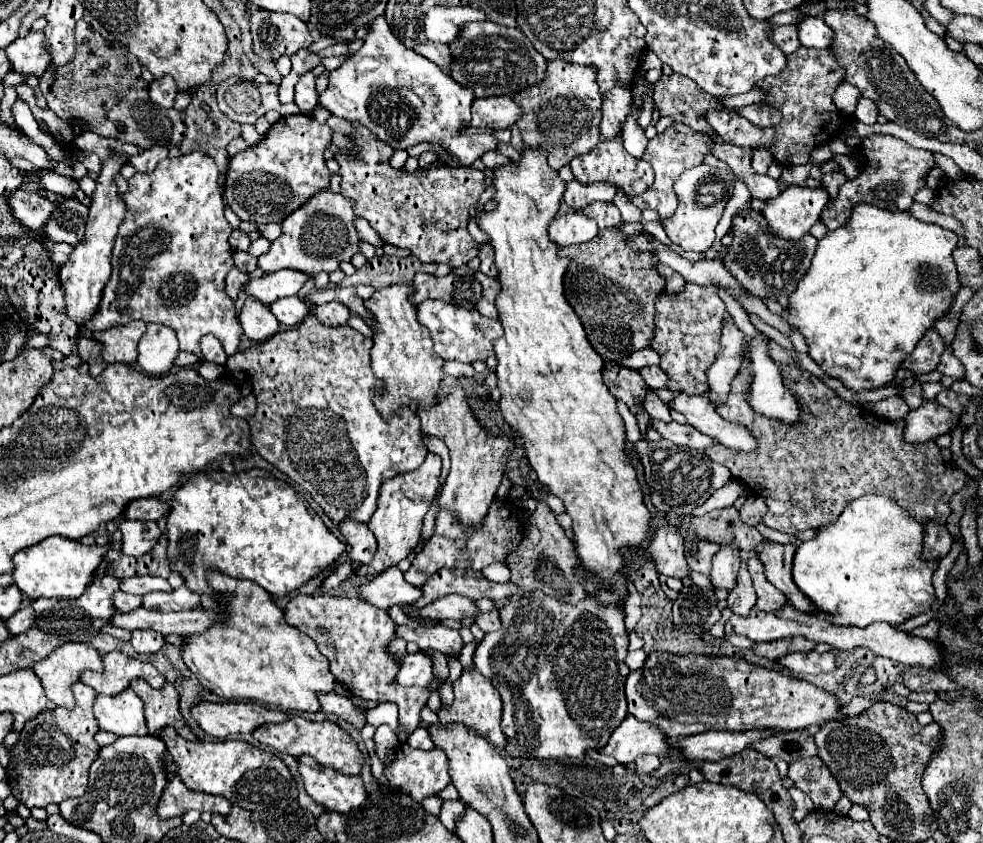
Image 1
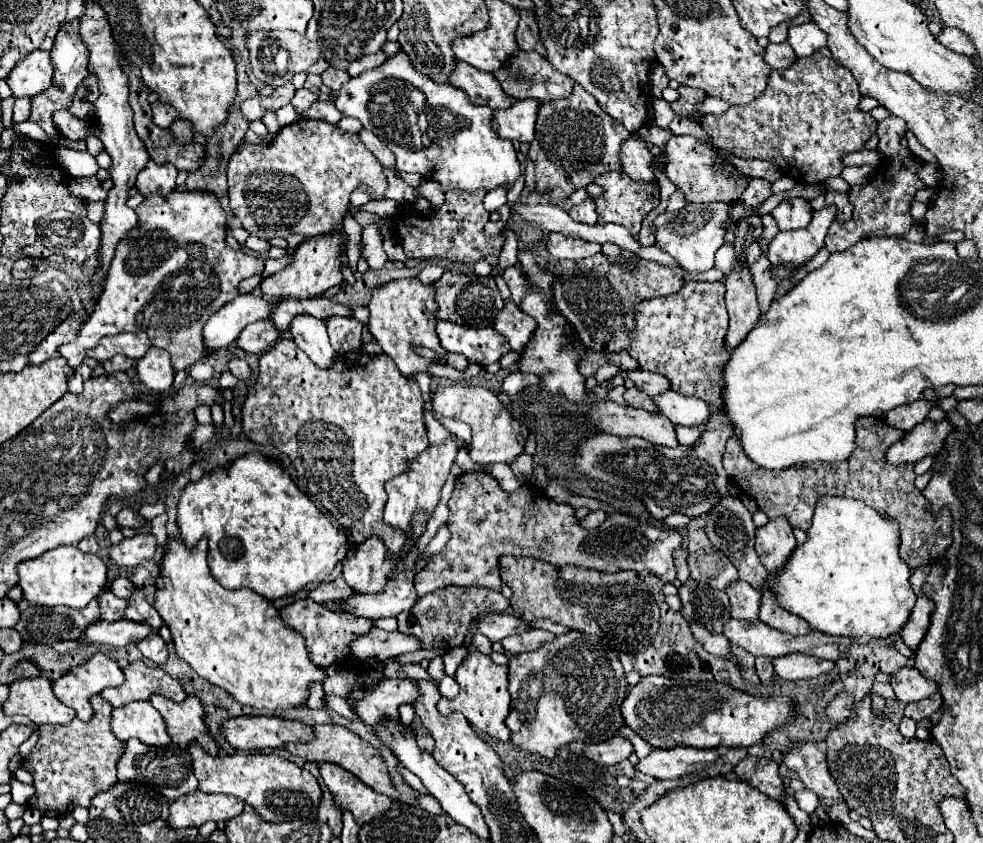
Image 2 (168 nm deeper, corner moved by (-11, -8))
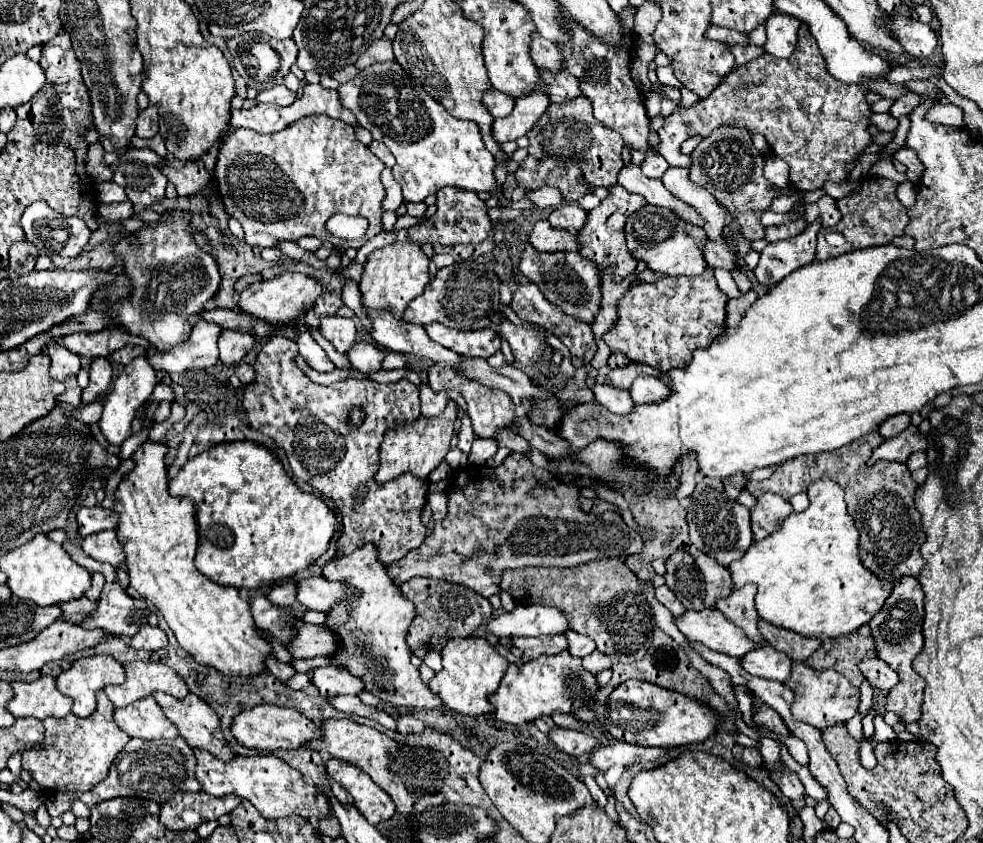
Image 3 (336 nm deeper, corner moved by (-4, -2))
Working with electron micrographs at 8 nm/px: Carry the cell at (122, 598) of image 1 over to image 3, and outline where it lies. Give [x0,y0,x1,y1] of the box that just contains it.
[61,597,97,623]

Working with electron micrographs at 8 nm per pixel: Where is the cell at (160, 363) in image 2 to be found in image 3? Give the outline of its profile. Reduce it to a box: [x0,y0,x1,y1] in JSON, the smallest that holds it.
[99,355,159,445]

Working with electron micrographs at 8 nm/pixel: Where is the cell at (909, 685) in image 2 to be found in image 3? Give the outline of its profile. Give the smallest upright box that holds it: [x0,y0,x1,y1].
[859,659,899,691]

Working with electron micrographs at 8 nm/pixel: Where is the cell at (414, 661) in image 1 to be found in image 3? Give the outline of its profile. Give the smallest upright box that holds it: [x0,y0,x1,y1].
[311,667,365,697]

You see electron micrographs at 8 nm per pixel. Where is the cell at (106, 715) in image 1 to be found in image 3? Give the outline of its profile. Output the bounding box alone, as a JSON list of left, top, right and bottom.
[113,697,177,739]

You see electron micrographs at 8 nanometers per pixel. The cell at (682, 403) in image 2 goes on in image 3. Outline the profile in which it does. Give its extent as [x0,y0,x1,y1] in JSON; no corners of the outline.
[629,377,673,405]

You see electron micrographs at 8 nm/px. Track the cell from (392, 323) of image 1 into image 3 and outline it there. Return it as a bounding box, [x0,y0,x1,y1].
[359,243,429,321]

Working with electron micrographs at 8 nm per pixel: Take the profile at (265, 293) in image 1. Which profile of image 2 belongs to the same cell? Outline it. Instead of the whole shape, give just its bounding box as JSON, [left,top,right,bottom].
[202,293,276,357]

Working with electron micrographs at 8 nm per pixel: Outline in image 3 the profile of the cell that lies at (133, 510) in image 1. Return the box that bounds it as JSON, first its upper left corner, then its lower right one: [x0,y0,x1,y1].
[77,505,119,537]

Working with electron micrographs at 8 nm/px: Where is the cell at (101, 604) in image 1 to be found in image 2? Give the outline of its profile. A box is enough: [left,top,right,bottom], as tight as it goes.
[16,599,100,643]

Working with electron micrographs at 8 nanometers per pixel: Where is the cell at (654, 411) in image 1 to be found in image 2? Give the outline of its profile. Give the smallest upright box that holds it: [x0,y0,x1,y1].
[624,387,658,415]

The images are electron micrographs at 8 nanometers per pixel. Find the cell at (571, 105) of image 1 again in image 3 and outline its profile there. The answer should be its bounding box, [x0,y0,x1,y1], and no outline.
[515,95,625,201]

